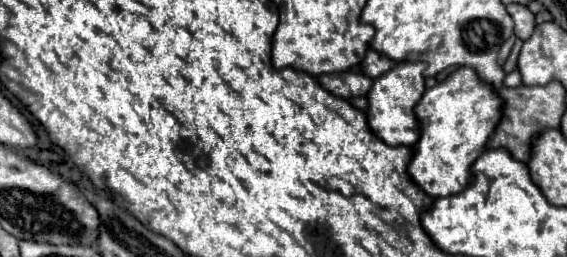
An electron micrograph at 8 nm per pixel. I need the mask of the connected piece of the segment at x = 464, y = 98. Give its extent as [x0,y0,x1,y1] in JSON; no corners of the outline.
[408,68,498,198]

